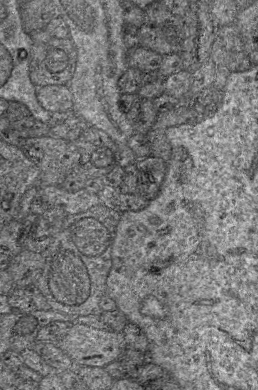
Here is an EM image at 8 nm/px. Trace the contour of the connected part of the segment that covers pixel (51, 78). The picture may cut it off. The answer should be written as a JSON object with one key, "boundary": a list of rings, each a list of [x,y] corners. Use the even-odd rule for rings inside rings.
{"boundary":[[[44,29],[29,34],[31,82],[37,88],[68,85],[76,68],[76,47],[71,38],[56,38]]]}

